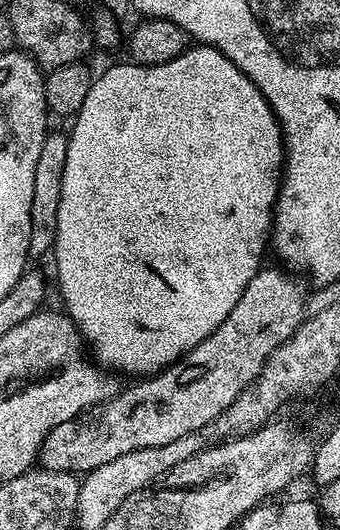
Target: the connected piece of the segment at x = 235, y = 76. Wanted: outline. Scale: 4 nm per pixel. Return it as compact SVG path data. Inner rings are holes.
M193 45L190 46L188 51L163 65L145 67L141 63L124 62L107 68L102 75L98 74L94 78L91 93L87 93L87 103L83 105L83 109L77 111L75 118L72 120L72 123L74 122L73 131L68 132L67 165L63 168L63 193L59 193L57 240L53 242L51 259L57 262L57 283L61 286L62 297L65 298L63 310L66 315L73 318L73 324L81 332L81 337L85 340L92 358L102 368L108 369L110 372L120 373L122 376L125 374L137 375L133 377L148 377L170 367L171 364L184 357L191 349L195 349L195 345L207 341L207 337L211 337L211 333L215 333L215 329L219 329L219 325L223 325L223 321L227 321L227 313L231 313L231 309L235 309L235 304L239 302L239 297L243 297L243 289L247 289L251 277L255 277L258 271L262 270L263 262L261 263L261 258L265 255L265 243L267 247L267 240L271 235L273 206L277 203L277 194L281 192L281 180L283 178L283 168L285 167L285 143L281 134L280 122L271 109L271 105L265 100L263 93L259 93L257 86L225 56L224 50L204 45Z

